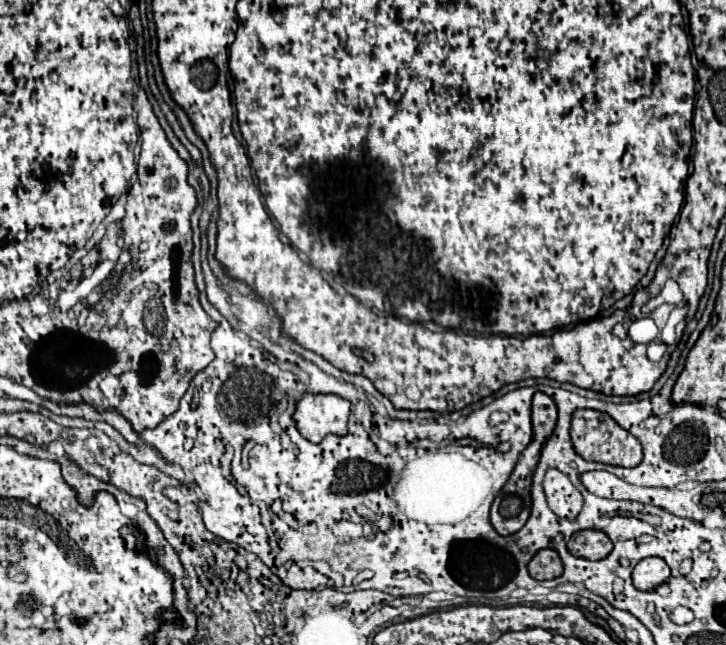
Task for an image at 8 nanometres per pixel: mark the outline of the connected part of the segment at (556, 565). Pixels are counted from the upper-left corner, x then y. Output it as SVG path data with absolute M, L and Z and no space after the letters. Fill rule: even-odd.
M540 549L532 557L532 561L528 565L528 571L538 581L554 579L554 577L562 575L562 561L560 561L560 557L556 555L554 549Z

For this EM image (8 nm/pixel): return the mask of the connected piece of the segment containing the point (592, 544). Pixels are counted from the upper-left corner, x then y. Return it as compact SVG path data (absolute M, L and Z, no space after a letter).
M586 529L572 535L568 551L584 559L604 559L612 551L612 541L598 529Z

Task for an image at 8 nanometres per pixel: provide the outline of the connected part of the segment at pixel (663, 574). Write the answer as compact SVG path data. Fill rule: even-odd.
M646 557L636 563L632 579L636 589L652 591L670 579L670 567L660 557Z

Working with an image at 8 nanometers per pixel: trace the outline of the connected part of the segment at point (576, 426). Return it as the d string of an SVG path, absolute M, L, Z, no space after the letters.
M578 409L572 415L572 443L580 457L586 461L600 461L608 465L620 465L620 467L636 467L642 461L642 445L640 441L622 429L608 413L592 411L592 409Z

